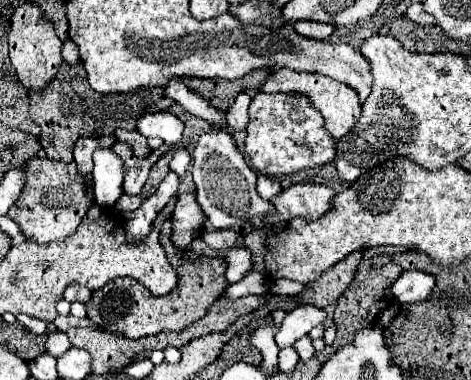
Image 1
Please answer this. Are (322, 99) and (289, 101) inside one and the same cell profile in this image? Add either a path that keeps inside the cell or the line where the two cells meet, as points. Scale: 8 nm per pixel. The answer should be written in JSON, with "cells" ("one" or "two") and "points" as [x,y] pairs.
{"cells":"two","points":[[260,91],[266,92],[266,94],[300,92],[307,95],[311,99],[313,106],[323,115],[324,127],[332,136],[332,139],[336,141]]}

